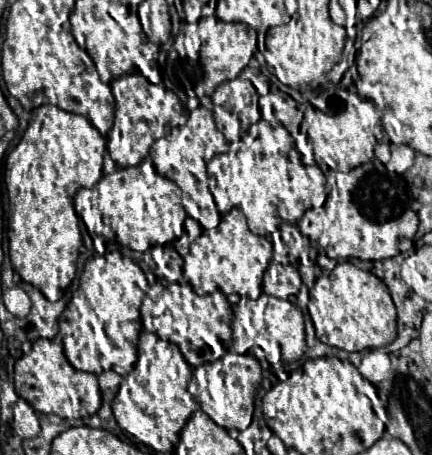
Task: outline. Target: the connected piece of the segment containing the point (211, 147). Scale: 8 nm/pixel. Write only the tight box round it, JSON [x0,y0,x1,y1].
[150,107,228,230]

